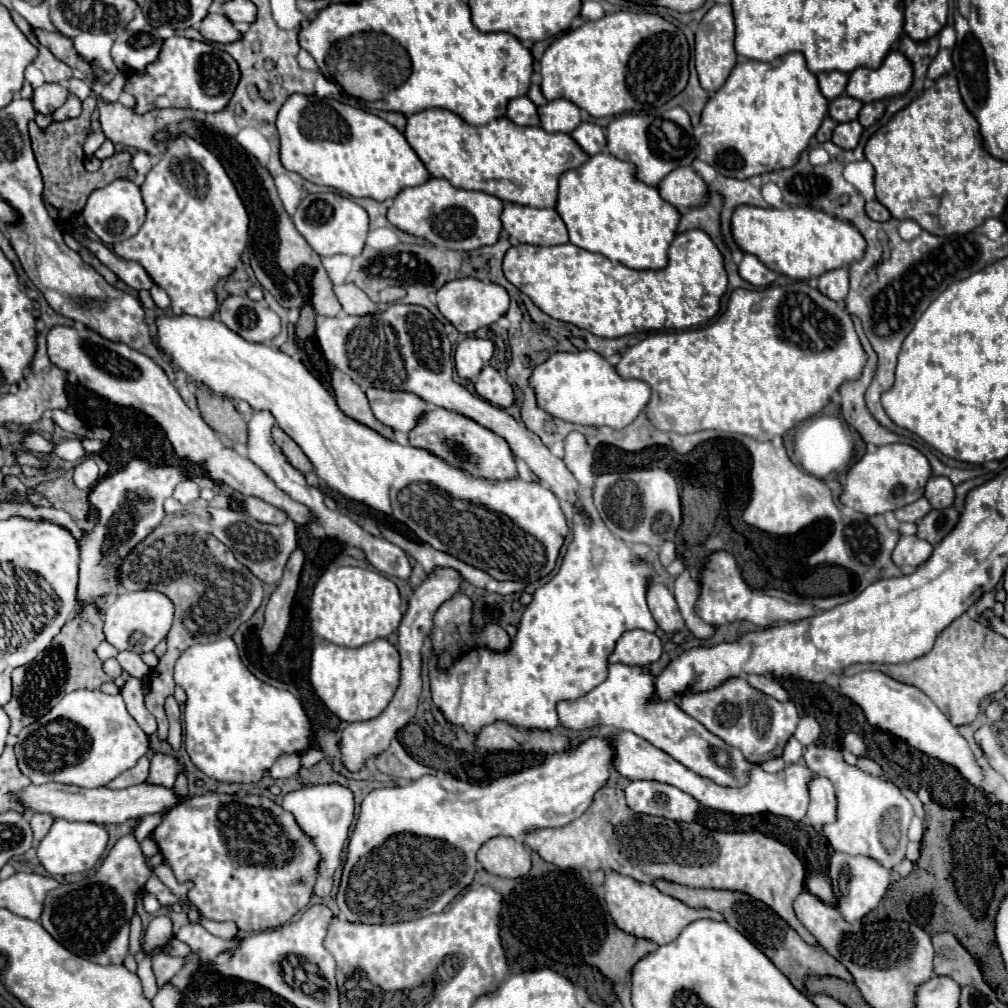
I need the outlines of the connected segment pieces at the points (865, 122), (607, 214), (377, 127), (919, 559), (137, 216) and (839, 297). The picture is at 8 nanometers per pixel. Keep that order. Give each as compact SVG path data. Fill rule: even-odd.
M882 100L864 104L862 110L860 110L860 114L858 114L858 122L860 122L864 128L868 128L870 124L874 124L874 122L884 114L884 108L886 108L886 104L884 104Z
M612 154L590 156L580 168L568 170L558 180L556 212L568 228L570 242L588 252L598 252L634 270L658 270L668 264L668 246L678 226L678 210L660 198L654 186L632 176L634 166Z
M294 94L282 104L276 128L280 134L280 162L286 170L354 198L382 202L394 198L402 188L420 186L430 178L402 132L374 114L336 100Z
M906 536L906 538L900 538L894 552L892 552L892 562L904 572L904 574L910 574L914 572L914 568L918 564L922 564L930 552L934 550L932 544L928 544L926 540L920 540L918 536Z
M114 180L112 184L108 184L108 186L100 188L100 190L94 190L88 196L88 202L86 202L84 210L82 210L86 226L106 246L112 246L116 242L122 242L126 238L134 236L140 230L140 226L144 224L144 214L146 214L146 208L144 208L142 196L140 196L140 188L130 180ZM104 214L108 214L108 216L104 216Z
M836 268L830 272L824 272L818 278L818 286L816 286L824 296L828 296L830 300L842 304L848 292L848 268Z

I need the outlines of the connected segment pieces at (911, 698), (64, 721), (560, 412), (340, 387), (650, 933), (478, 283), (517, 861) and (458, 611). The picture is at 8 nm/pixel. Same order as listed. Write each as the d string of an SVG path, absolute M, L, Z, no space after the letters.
M860 672L850 678L840 678L838 688L844 696L852 698L864 710L872 726L904 740L906 744L924 752L930 758L936 758L948 766L954 766L974 788L984 792L984 796L992 804L1002 804L1002 800L994 792L988 792L984 788L984 768L978 764L978 756L974 754L970 744L958 732L958 728L938 710L938 706L928 696L918 692L918 688L892 680L882 672Z
M76 690L66 694L42 720L22 728L16 738L14 754L18 758L18 768L24 776L32 780L34 786L44 786L48 782L74 784L84 788L106 786L110 780L120 776L122 772L134 768L134 764L148 754L148 736L128 714L122 696L110 696L100 690Z
M592 350L552 354L532 370L530 386L536 396L536 406L550 416L572 424L608 426L614 430L632 424L650 400L650 386L646 382L620 378L614 366Z
M334 370L332 372L332 388L334 388L334 396L336 396L338 406L346 416L350 416L350 418L358 420L360 424L376 430L384 438L394 440L394 430L376 420L376 416L370 410L366 394L360 390L360 386L350 376Z
M606 872L606 882L604 882L604 898L608 904L608 910L616 922L616 926L636 938L644 938L650 940L658 946L670 944L678 938L678 934L694 920L702 920L702 918L710 918L716 922L724 922L724 916L720 912L712 912L708 908L690 908L686 904L682 904L680 900L674 900L672 896L662 894L656 886L650 884L642 884L636 882L628 876L620 876L616 872Z
M478 278L452 280L452 282L446 282L446 284L436 292L438 312L440 312L458 332L464 332L464 334L472 334L472 332L476 332L478 328L496 322L500 316L504 316L508 304L510 304L508 292L506 292L502 286L490 284L490 282L482 282L482 280L478 280Z
M496 836L478 850L486 872L502 878L520 878L530 872L530 850L510 836Z
M462 592L454 594L450 600L446 600L446 604L442 604L438 608L438 612L434 614L434 628L432 628L430 638L432 638L434 648L440 650L436 654L436 658L438 658L438 664L442 668L446 668L452 662L452 658L458 656L462 650L468 650L472 646L488 646L492 650L506 650L510 646L510 636L500 624L492 622L492 624L484 624L482 628L474 626L474 622L472 622L472 600Z

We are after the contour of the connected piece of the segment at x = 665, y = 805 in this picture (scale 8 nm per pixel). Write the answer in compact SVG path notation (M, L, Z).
M636 780L630 782L626 788L626 802L636 814L652 814L664 816L676 822L696 822L698 818L698 800L690 794L682 792L676 786L650 782L650 780Z

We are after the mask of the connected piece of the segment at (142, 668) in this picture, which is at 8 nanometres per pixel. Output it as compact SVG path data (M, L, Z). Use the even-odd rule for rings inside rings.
M120 652L118 656L118 662L122 664L122 668L130 674L130 676L136 676L136 678L142 678L150 672L150 668L144 664L144 660L140 658L138 652Z

